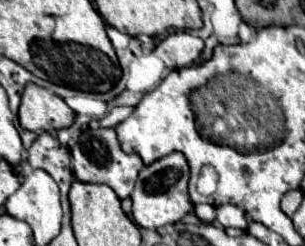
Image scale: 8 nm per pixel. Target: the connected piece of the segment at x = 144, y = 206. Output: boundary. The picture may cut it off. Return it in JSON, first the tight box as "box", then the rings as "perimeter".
{"box":[130,153,194,229],"perimeter":[[[172,153],[144,167],[130,195],[132,215],[134,215],[136,225],[140,225],[142,229],[160,229],[160,227],[178,223],[188,213],[194,213],[194,205],[188,197],[188,179],[190,179],[190,167],[182,153]]]}

